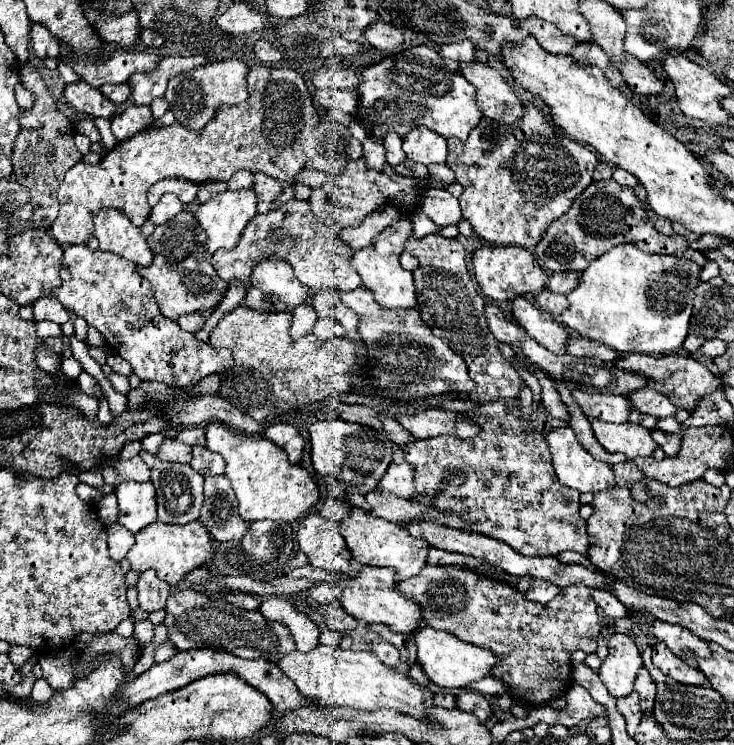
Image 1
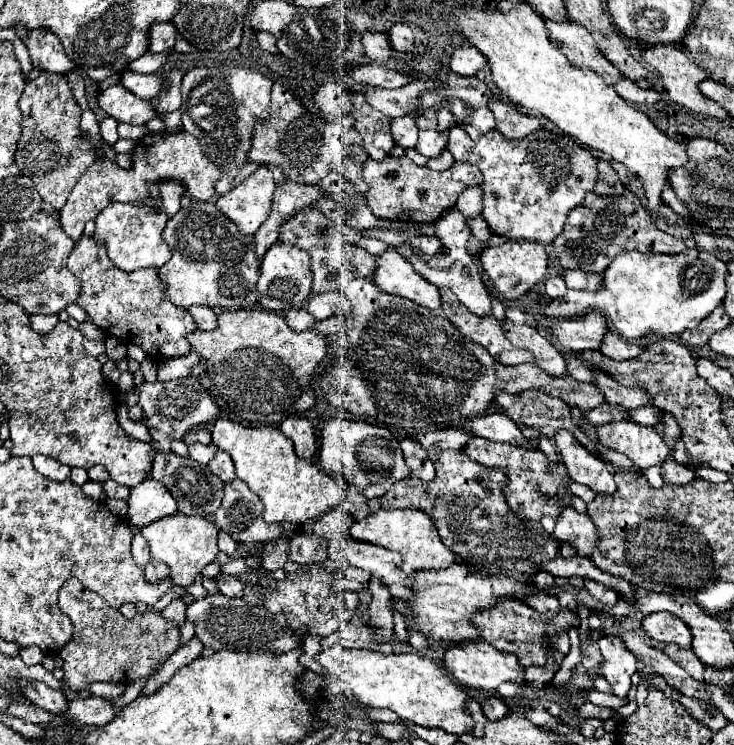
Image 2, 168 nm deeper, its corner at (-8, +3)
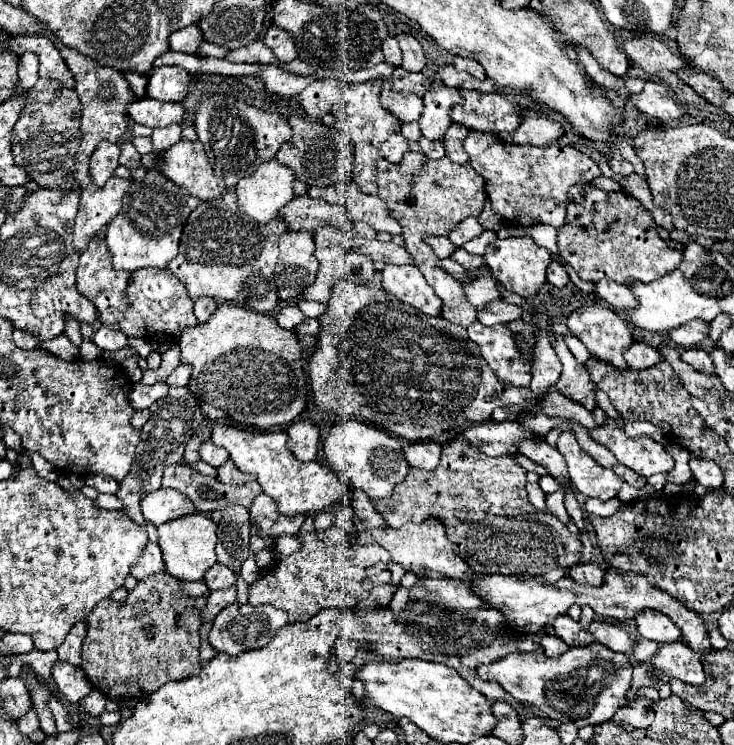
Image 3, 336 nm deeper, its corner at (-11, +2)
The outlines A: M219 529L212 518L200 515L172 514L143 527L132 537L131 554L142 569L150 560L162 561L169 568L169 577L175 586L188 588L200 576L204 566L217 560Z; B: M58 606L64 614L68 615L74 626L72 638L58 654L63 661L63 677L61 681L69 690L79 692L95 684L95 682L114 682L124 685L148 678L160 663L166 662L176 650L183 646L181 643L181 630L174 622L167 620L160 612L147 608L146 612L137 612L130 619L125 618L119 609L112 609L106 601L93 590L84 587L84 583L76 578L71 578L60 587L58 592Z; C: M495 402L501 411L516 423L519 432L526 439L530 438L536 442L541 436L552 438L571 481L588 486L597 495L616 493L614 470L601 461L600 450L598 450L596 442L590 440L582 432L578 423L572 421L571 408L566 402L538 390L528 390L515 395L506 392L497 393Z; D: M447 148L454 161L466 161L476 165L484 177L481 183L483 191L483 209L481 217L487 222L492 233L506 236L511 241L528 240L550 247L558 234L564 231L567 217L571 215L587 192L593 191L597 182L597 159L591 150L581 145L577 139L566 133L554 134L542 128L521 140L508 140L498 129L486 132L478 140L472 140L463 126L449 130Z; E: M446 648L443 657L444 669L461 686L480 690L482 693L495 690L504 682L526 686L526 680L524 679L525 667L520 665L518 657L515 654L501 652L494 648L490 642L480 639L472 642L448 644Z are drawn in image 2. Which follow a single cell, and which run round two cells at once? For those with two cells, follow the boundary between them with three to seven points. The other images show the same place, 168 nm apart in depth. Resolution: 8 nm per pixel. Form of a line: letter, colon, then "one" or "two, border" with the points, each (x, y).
A: two, border (141, 532), (149, 546), (148, 553), (151, 559)
B: one
C: two, border (551, 437), (558, 430), (562, 428), (567, 429), (599, 459)
D: one
E: one

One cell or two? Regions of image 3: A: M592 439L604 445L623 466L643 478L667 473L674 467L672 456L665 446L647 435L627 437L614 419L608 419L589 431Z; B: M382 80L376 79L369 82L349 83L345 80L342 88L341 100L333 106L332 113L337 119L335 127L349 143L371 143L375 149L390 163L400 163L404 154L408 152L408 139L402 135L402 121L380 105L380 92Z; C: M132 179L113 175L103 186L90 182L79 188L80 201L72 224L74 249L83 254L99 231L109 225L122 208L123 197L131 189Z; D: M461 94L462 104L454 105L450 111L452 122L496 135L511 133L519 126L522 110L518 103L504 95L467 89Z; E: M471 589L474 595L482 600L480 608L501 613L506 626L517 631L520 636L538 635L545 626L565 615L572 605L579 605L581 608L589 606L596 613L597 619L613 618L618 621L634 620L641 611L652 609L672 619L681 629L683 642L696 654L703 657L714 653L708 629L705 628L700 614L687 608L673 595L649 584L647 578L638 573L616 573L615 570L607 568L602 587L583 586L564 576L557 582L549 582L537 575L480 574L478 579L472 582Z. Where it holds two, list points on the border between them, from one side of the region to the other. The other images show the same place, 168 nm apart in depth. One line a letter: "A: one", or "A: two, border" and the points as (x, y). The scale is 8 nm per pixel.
A: one
B: one
C: one
D: one
E: one

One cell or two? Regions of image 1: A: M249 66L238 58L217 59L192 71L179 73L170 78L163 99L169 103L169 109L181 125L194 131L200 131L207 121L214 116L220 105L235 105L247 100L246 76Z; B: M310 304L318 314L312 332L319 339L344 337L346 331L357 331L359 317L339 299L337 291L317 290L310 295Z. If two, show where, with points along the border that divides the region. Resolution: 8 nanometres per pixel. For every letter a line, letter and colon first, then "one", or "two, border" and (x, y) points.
A: one
B: two, border (318, 318), (332, 317), (344, 328)

